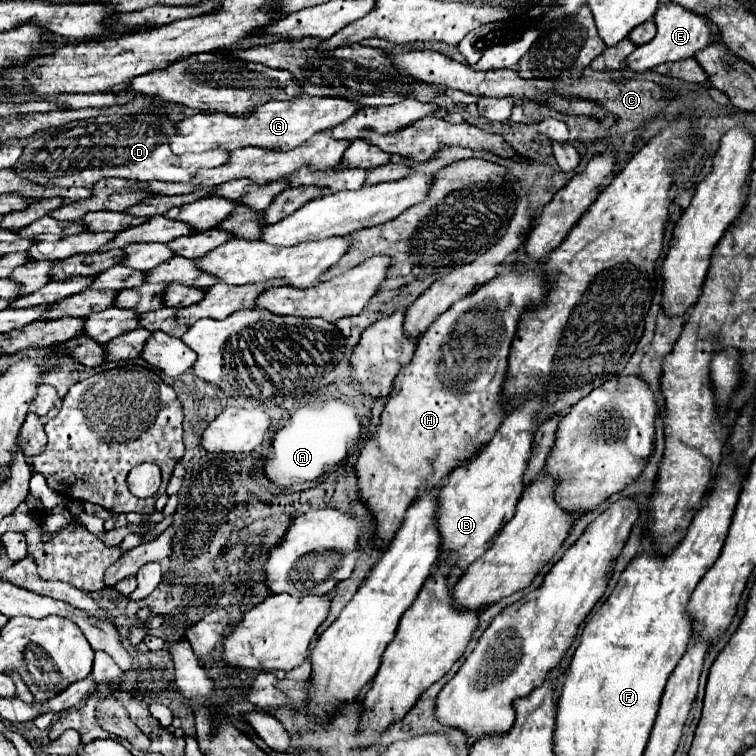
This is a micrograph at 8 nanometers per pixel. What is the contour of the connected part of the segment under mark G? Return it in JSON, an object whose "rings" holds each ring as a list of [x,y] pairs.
{"rings":[[[300,94],[300,96],[294,96],[292,100],[282,100],[282,102],[272,100],[268,104],[262,104],[260,108],[254,108],[246,116],[226,116],[226,112],[204,112],[176,124],[178,134],[170,138],[170,148],[174,154],[204,152],[216,146],[222,146],[226,150],[236,150],[242,146],[288,150],[304,144],[306,140],[312,138],[312,134],[320,130],[328,130],[342,124],[358,110],[360,106],[344,98],[332,98],[332,96],[320,98],[320,96]]]}

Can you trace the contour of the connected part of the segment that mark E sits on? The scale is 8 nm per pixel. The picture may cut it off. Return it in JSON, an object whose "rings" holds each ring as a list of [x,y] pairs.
{"rings":[[[668,2],[668,4],[662,4],[658,10],[656,10],[656,16],[654,16],[654,22],[658,26],[658,32],[656,36],[638,46],[632,56],[628,56],[628,68],[634,70],[634,72],[644,72],[644,70],[652,70],[656,68],[658,64],[664,64],[664,62],[672,62],[672,60],[684,60],[684,58],[692,58],[698,50],[702,50],[708,42],[710,42],[710,36],[712,36],[712,28],[708,24],[708,18],[704,14],[698,14],[698,12],[692,12],[680,4],[674,4],[674,2]]]}

